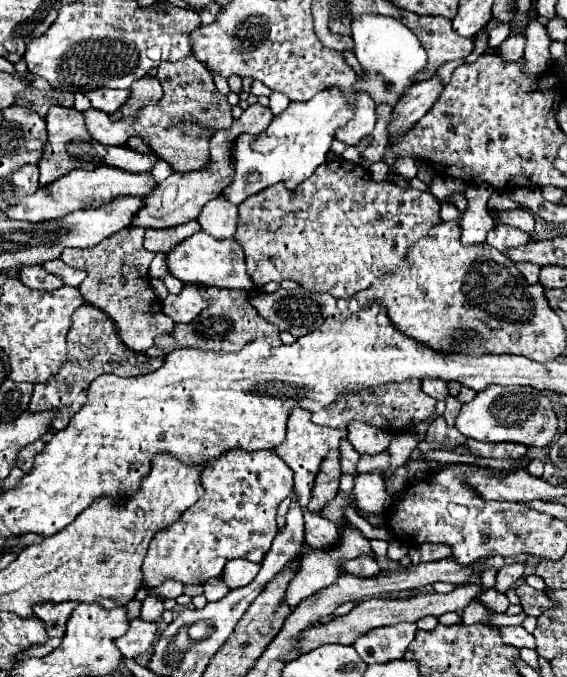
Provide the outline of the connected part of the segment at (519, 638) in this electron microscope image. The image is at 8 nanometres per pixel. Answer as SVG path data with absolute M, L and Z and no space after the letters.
M506 626L500 628L504 642L516 648L534 648L534 636L530 636L522 626Z

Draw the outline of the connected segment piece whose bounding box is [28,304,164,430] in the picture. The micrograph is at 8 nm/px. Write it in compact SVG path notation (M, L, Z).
M90 304L80 306L72 314L72 326L66 334L66 342L68 342L68 360L64 362L64 366L60 366L60 370L48 382L34 386L34 394L28 406L28 412L32 414L52 410L54 430L66 428L72 412L78 412L84 406L86 390L94 378L102 374L115 374L124 378L144 375L154 372L164 363L162 357L149 357L145 353L132 352L124 348L112 320Z

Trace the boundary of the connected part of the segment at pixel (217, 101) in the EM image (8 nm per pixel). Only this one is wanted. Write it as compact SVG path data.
M186 56L178 62L164 62L158 66L160 84L164 88L164 96L156 104L148 104L138 110L136 118L122 118L112 122L108 114L102 110L90 108L84 112L86 130L94 140L104 146L124 146L132 136L140 136L152 154L160 160L166 160L174 172L190 172L204 170L208 166L208 142L214 132L232 126L230 104L224 94L220 94L214 86L212 74L204 70L204 66L196 64L192 56Z

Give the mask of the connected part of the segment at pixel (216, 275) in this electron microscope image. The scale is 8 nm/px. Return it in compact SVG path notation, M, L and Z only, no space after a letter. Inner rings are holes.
M200 230L192 234L178 246L174 246L166 256L168 272L182 280L184 284L204 284L204 286L220 286L220 288L242 288L252 290L252 280L244 270L244 254L240 254L240 246L236 246L234 238L214 238L208 232Z

